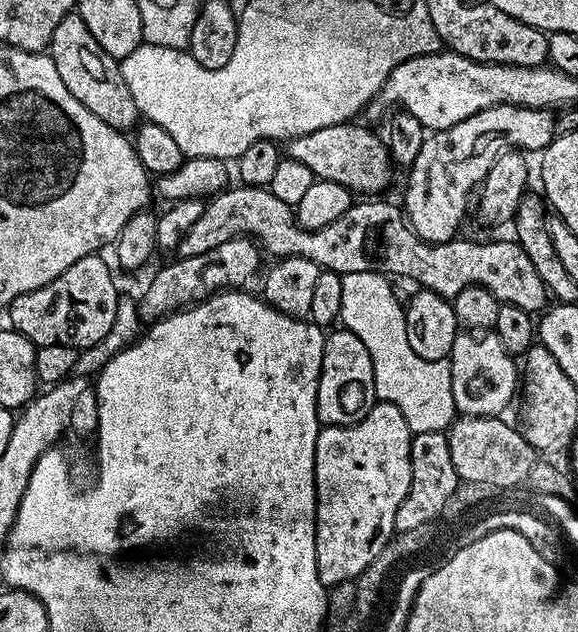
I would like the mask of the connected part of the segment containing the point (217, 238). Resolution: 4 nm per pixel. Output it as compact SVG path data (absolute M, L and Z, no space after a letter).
M246 185L228 186L218 195L210 196L206 200L201 217L193 221L189 233L181 241L177 248L182 257L197 257L197 253L209 253L209 249L217 249L225 241L233 241L236 237L250 237L259 244L264 252L267 251L274 257L286 257L296 255L299 259L311 259L320 269L335 271L344 276L349 273L369 273L378 271L388 277L404 275L407 279L416 279L420 288L437 293L443 299L454 300L461 289L469 285L477 285L489 289L493 297L497 297L500 303L517 305L517 309L525 309L532 313L539 313L548 306L549 292L545 281L537 275L537 269L533 267L533 261L529 261L529 253L521 249L518 242L511 243L470 243L464 237L456 237L448 243L427 243L420 239L407 222L404 212L398 206L395 207L383 197L371 197L368 203L352 202L351 207L333 225L325 225L316 231L307 231L295 222L295 213L292 204L286 203L279 195L274 195L267 187L248 187Z

